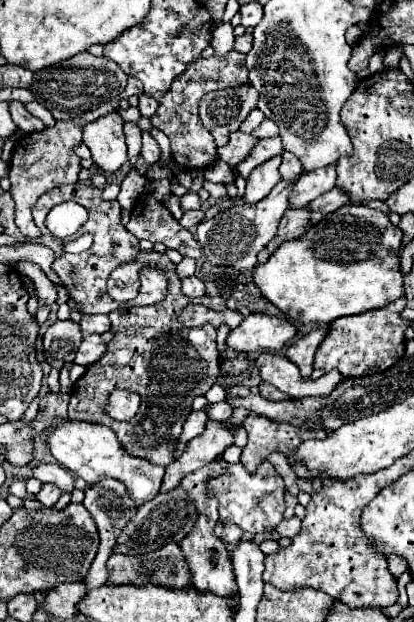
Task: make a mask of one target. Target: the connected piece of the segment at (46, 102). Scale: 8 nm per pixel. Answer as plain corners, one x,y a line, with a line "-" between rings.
83,51
67,61
59,61
43,71
33,73
33,83
29,85
29,91
35,95
35,101
43,103
43,107
47,107
57,121
67,121
81,117
85,111
97,109
99,105
117,97
125,89
125,85
127,75
119,69
119,65
105,57
95,57

